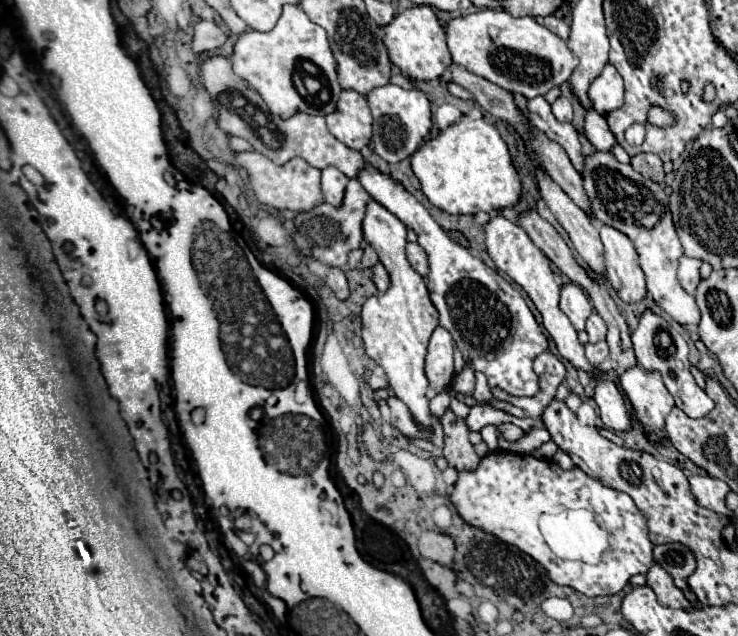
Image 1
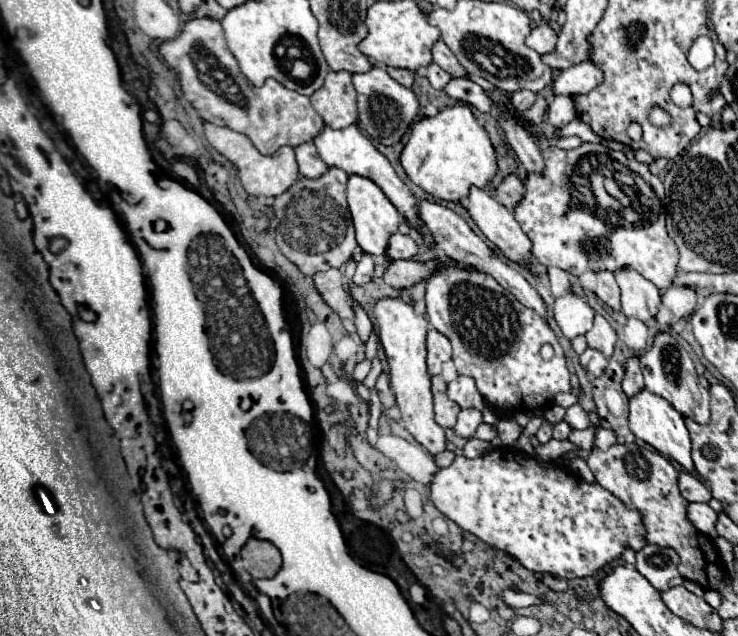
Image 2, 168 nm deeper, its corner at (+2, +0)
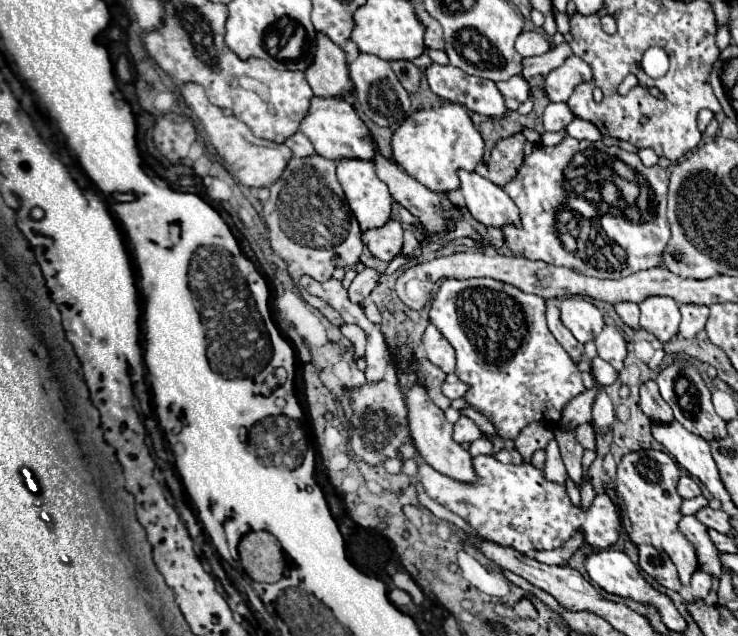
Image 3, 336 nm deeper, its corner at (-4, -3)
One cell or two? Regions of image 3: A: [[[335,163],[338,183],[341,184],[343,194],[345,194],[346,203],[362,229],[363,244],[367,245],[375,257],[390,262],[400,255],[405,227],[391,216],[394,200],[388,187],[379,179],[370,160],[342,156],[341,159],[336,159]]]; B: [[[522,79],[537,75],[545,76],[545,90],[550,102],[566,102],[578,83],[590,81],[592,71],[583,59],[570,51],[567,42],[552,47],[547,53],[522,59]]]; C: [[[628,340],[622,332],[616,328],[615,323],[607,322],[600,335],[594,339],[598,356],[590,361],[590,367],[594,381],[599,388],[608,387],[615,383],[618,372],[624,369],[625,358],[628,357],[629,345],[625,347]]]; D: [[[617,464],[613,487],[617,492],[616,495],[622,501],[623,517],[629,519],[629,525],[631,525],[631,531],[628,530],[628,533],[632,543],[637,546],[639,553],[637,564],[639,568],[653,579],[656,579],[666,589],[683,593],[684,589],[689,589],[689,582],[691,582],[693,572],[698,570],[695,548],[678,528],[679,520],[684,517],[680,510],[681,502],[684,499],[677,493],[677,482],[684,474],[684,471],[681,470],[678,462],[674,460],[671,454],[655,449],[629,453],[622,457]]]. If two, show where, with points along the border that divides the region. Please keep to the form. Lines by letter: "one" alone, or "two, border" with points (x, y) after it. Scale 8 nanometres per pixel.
A: two, border (391, 217), (378, 226), (366, 227), (362, 230)
B: two, border (574, 54), (568, 56), (545, 76)
C: two, border (597, 356), (606, 360), (618, 371)
D: two, border (637, 546), (645, 543), (662, 550), (674, 564), (683, 589)

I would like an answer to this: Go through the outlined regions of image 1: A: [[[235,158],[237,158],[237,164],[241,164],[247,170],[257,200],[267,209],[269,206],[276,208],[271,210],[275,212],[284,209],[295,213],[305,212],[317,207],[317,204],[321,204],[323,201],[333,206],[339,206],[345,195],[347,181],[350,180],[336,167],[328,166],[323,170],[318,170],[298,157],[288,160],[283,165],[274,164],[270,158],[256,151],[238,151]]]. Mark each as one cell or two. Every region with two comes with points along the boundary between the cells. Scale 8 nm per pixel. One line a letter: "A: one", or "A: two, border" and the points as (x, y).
A: two, border (320, 170), (320, 189), (324, 200)

